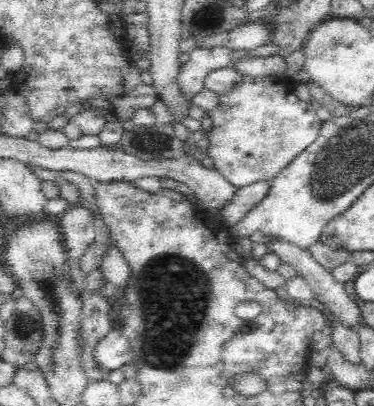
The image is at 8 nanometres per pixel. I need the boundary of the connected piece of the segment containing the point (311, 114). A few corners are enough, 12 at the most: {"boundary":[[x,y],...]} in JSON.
{"boundary":[[278,74],[208,110],[205,152],[242,188],[318,139],[321,112]]}

